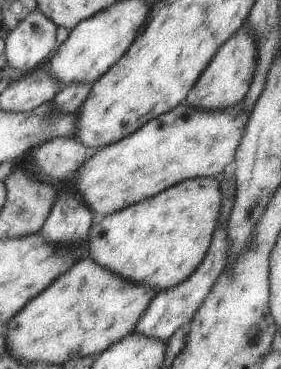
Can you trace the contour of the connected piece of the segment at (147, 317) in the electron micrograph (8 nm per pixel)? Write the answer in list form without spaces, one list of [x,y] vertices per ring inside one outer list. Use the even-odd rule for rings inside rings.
[[[219,224],[213,231],[206,255],[197,266],[197,269],[177,285],[157,291],[153,299],[147,304],[144,314],[137,320],[134,332],[167,341],[178,327],[187,327],[195,310],[207,295],[207,290],[213,285],[215,278],[226,268],[228,254],[230,253],[229,247],[230,242],[226,235],[226,224]]]

